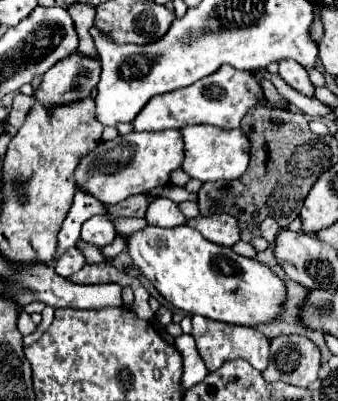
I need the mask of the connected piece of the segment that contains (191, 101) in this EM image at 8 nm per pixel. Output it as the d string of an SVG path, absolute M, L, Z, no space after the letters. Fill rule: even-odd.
M221 66L213 76L205 76L199 82L193 82L191 86L179 88L177 92L167 92L153 96L149 104L137 114L137 120L133 120L135 130L147 130L147 132L157 132L157 130L169 130L169 128L183 128L189 124L215 124L223 130L239 128L241 118L245 112L257 104L267 104L261 92L261 84L249 74L241 72L229 66Z

